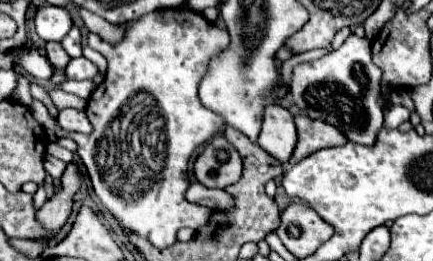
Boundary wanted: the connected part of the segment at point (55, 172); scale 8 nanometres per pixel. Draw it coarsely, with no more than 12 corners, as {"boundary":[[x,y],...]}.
{"boundary":[[45,155],[45,171],[59,179],[65,161]]}

